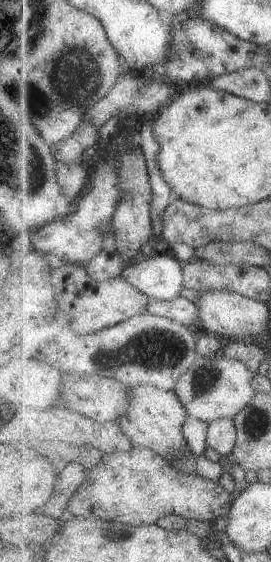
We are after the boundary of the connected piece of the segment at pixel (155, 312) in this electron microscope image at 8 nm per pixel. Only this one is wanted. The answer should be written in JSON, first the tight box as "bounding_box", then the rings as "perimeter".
{"bounding_box":[146,297,200,328],"perimeter":[[[183,297],[170,301],[153,300],[146,310],[152,316],[168,318],[190,328],[194,328],[200,318],[196,303]]]}

